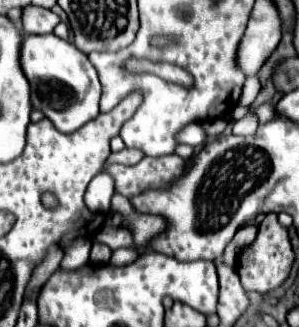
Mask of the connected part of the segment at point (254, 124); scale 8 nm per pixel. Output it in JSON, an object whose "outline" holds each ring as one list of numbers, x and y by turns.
{"outline":[[248,112,244,118,234,122,232,132,240,134,240,136,248,136,248,134,254,134,256,128,258,128,258,116,254,112]]}

